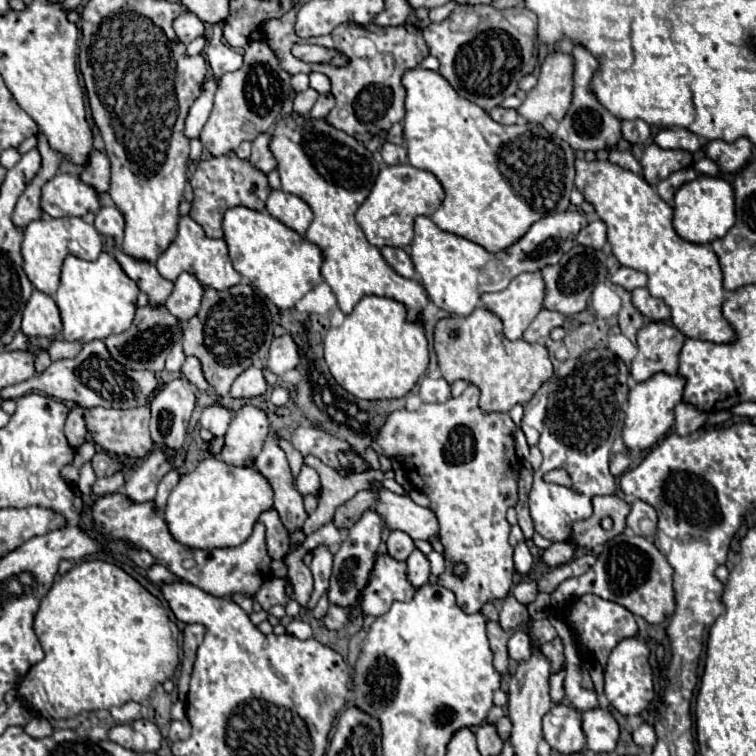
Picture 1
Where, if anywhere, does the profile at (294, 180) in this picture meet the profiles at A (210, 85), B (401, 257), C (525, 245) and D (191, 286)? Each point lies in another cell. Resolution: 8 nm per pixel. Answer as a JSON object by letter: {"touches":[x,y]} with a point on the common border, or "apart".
{"A":"apart","B":{"touches":[390,265]},"C":{"touches":[426,291]},"D":"apart"}

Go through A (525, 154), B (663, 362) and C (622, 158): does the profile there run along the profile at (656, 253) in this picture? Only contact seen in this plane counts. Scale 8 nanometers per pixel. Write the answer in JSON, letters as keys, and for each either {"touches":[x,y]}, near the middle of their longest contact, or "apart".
{"A":{"touches":[575,173]},"B":{"touches":[678,329]},"C":{"touches":[624,167]}}

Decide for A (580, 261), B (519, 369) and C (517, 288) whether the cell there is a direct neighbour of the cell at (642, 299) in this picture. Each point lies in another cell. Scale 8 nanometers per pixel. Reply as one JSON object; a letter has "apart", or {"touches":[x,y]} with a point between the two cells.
{"A":"apart","B":"apart","C":"apart"}

